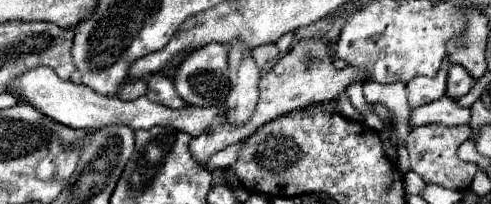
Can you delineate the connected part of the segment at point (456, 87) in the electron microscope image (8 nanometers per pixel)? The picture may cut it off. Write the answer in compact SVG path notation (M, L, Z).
M452 64L450 72L448 72L448 92L446 92L446 96L452 96L452 98L464 96L464 94L468 94L468 90L472 86L474 86L474 78L464 68L460 68L458 64Z

